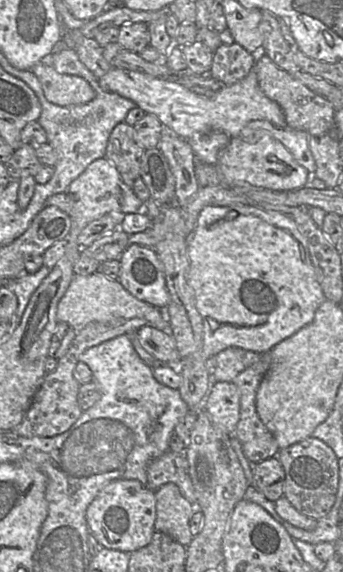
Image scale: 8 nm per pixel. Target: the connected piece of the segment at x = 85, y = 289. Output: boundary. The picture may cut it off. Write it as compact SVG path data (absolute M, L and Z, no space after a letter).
M101 272L88 276L74 274L64 296L58 303L57 323L67 323L76 331L94 322L105 323L116 319L142 318L148 325L163 332L170 332L170 323L167 317L167 307L157 308L131 295L118 280L111 280Z

